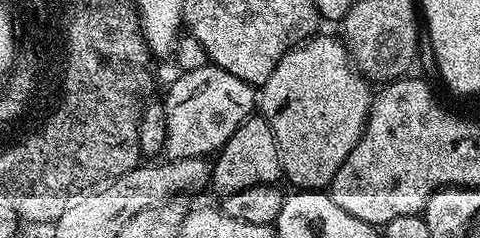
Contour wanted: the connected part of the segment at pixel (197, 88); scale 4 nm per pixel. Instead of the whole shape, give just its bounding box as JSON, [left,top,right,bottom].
[163,64,255,158]

